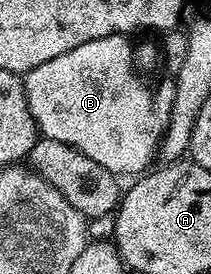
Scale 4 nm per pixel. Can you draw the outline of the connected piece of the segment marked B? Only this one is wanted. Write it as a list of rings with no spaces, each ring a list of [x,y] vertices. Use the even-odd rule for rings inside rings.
[[[124,33],[91,39],[91,43],[75,47],[75,51],[63,51],[63,55],[58,55],[56,59],[39,63],[39,67],[24,74],[23,80],[27,103],[41,137],[59,139],[59,143],[67,143],[83,151],[87,159],[95,159],[99,167],[107,167],[107,171],[112,173],[141,175],[154,164],[153,156],[158,156],[161,139],[169,127],[175,91],[173,81],[169,79],[153,90],[141,82],[141,77],[133,66],[133,49],[129,46],[129,40]]]

